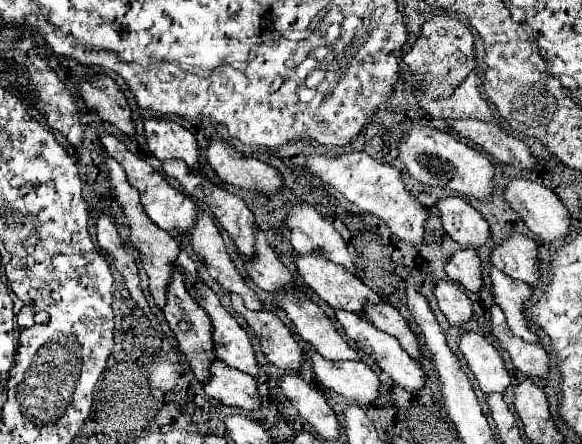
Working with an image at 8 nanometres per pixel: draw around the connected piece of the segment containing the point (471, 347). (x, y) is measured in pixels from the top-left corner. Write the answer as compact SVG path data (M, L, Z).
M464 330L458 346L484 392L504 392L506 386L510 386L510 374L504 368L502 356L482 334Z

